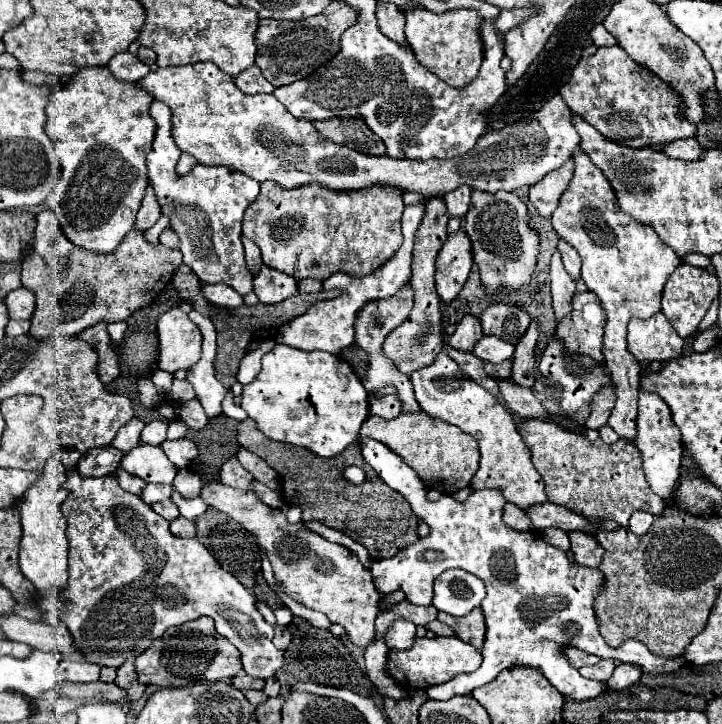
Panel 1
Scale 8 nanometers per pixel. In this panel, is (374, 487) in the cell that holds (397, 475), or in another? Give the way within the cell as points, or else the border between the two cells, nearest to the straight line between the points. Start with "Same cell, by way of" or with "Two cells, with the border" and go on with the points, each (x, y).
Two cells, with the border (360, 450), (370, 469), (373, 469), (374, 473), (377, 473), (378, 477), (389, 488), (399, 492), (410, 504), (414, 512)

